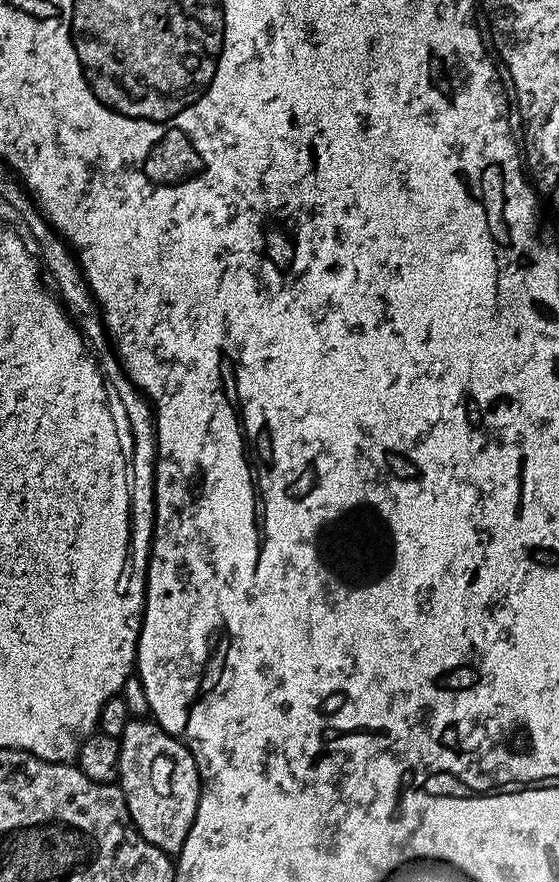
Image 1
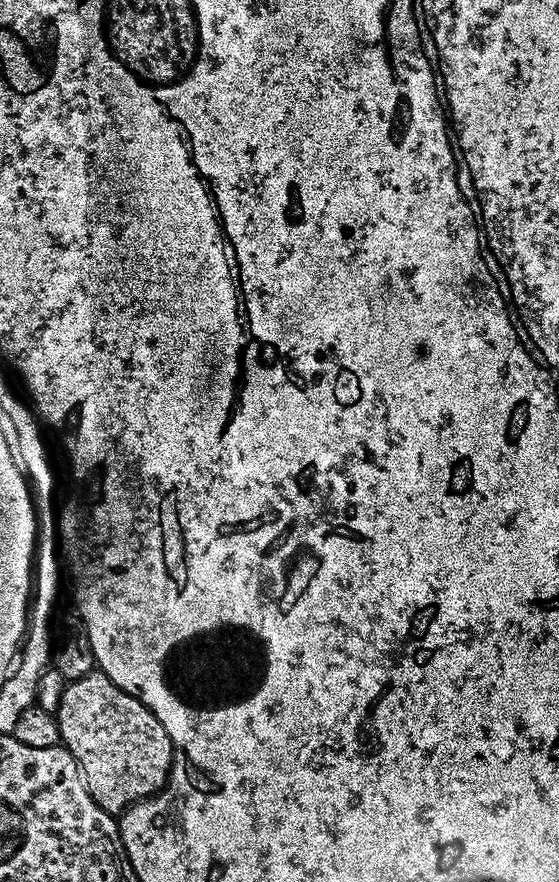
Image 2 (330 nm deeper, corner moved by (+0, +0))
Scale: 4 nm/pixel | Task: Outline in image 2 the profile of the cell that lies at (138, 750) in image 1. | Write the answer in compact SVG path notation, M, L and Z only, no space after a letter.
M93 670L82 678L67 681L62 702L56 711L56 721L60 727L63 747L80 765L84 784L102 810L113 814L123 813L133 804L155 796L168 783L174 763L170 734L166 734L162 722L158 722L158 718L137 696L122 690L105 672Z

